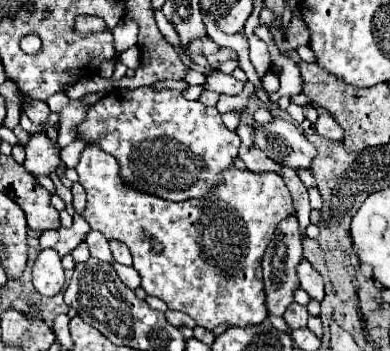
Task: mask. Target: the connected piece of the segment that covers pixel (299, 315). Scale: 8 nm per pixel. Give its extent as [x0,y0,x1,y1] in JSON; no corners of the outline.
[284,301,308,329]

